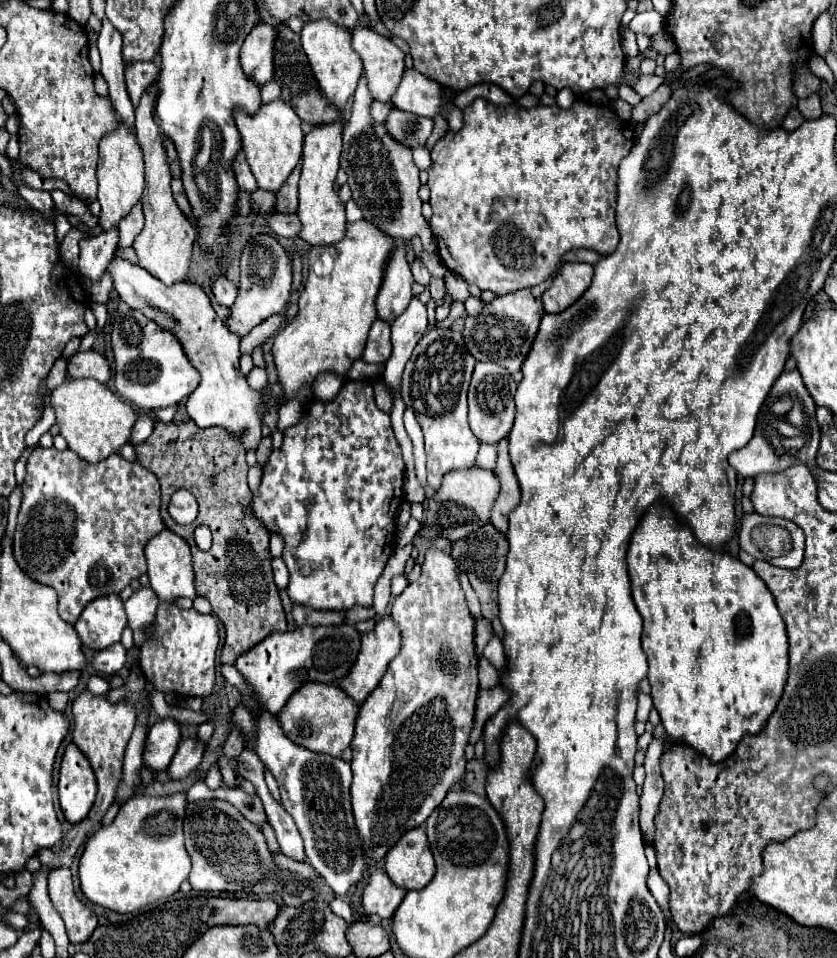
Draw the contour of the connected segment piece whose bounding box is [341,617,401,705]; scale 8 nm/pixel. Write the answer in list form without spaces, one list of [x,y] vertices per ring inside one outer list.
[[[381,617],[381,621],[375,625],[375,629],[361,637],[361,651],[359,651],[353,667],[349,669],[349,673],[341,679],[341,689],[347,691],[347,695],[351,699],[355,699],[357,705],[361,705],[367,699],[367,695],[377,687],[377,683],[381,681],[389,661],[399,653],[399,647],[401,647],[399,631],[395,629],[393,619],[391,617]]]

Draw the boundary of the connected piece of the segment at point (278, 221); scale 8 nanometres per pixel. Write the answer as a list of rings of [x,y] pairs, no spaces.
[[[275,213],[271,219],[271,231],[285,237],[285,239],[297,239],[299,237],[299,217],[297,213]]]

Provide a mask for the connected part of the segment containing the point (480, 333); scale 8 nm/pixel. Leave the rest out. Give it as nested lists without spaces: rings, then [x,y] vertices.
[[[551,279],[529,287],[523,291],[513,291],[503,297],[495,297],[491,303],[483,307],[483,311],[477,317],[467,317],[463,337],[467,349],[473,353],[477,361],[493,361],[501,367],[505,367],[509,373],[519,371],[523,359],[529,353],[529,347],[533,343],[533,337],[539,329],[539,321],[543,317],[543,305],[541,305],[541,293],[549,287]]]

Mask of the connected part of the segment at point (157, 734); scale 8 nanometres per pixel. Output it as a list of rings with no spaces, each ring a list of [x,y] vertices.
[[[175,719],[157,721],[147,733],[147,745],[143,753],[143,761],[147,761],[147,769],[153,773],[161,773],[169,767],[177,747],[181,741],[179,723]]]

